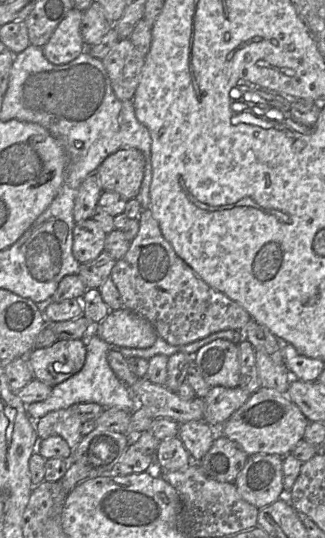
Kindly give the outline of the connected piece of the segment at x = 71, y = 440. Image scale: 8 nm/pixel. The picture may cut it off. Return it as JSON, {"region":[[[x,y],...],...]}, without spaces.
{"region":[[[71,406],[67,409],[51,411],[36,420],[36,432],[39,440],[54,435],[61,436],[73,449],[78,445],[89,425],[81,421]]]}

